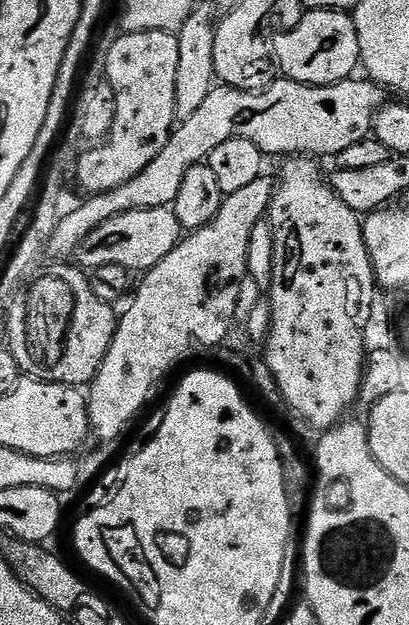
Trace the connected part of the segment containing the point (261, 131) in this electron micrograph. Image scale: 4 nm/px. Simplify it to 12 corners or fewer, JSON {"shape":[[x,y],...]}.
{"shape":[[374,81],[214,86],[131,182],[90,195],[47,245],[72,257],[121,212],[170,207],[230,138],[269,158],[370,139]]}

